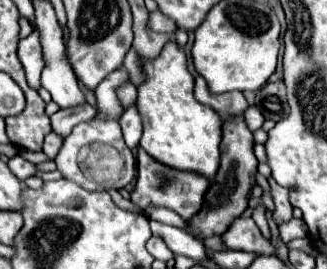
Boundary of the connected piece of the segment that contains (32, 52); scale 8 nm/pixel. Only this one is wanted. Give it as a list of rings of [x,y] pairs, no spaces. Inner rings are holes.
[[[33,30],[27,38],[23,38],[19,42],[19,60],[23,62],[29,86],[39,90],[41,88],[41,70],[45,66],[45,58],[43,58],[37,30]]]

